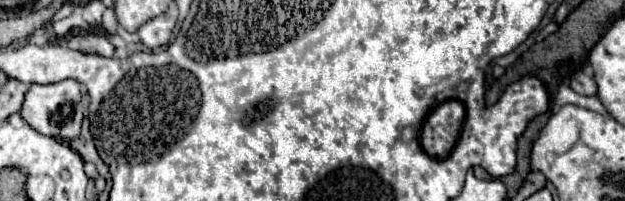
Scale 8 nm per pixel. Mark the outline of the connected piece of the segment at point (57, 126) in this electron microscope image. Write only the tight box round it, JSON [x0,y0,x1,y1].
[22,79,82,141]

